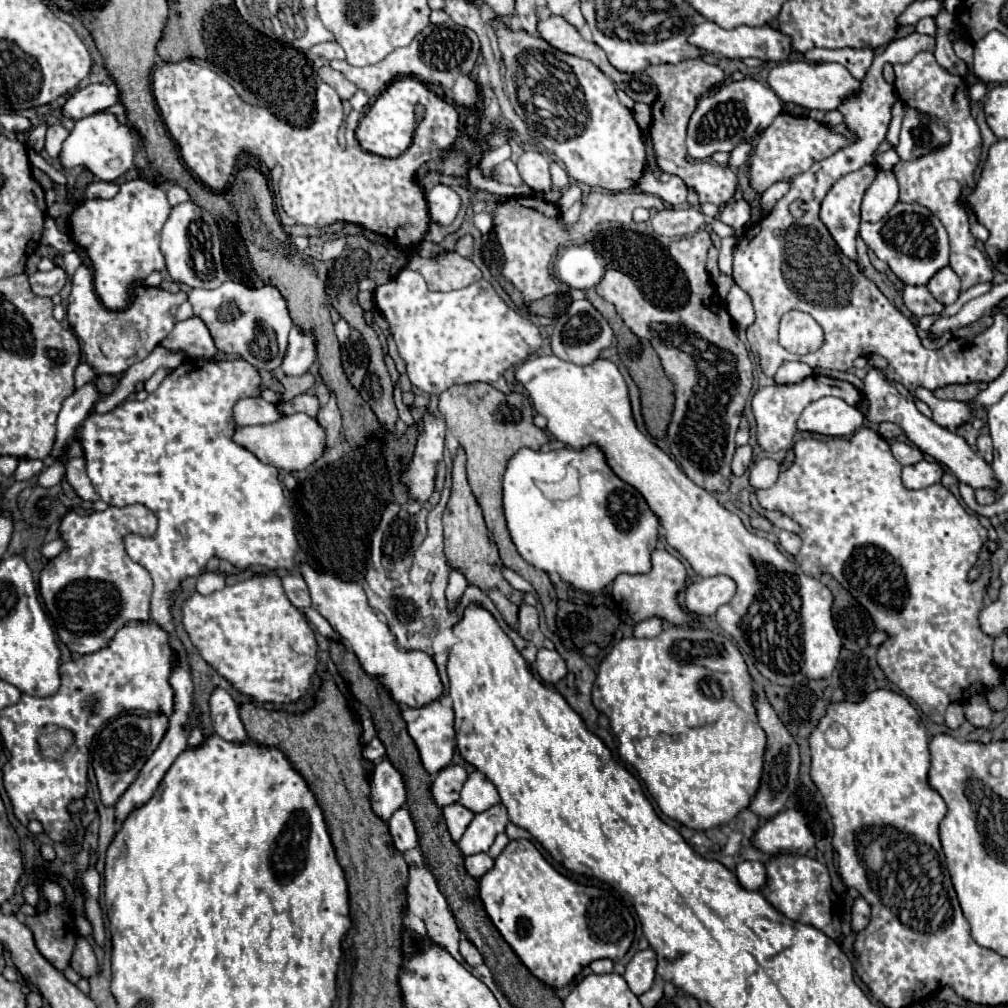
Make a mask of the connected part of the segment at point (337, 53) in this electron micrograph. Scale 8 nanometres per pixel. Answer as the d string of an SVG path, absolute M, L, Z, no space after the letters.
M320 43L320 45L316 45L314 49L312 49L316 55L320 55L320 57L324 57L324 59L328 59L328 61L332 61L332 59L344 59L346 57L346 53L342 51L342 47L338 47L338 43Z

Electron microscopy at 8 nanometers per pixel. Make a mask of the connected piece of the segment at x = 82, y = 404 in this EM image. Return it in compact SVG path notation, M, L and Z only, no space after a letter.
M92 381L82 385L70 397L64 399L62 411L58 415L58 425L56 425L58 431L56 431L56 443L54 443L52 457L62 455L66 445L74 439L76 431L80 429L82 421L90 415L96 401L98 401L98 393L96 393L96 385Z

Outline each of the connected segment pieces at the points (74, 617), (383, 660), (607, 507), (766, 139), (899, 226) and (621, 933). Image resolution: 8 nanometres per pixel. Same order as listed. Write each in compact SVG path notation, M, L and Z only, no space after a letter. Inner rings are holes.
M128 505L128 507L108 507L102 513L92 515L78 515L74 511L68 511L64 519L60 521L60 539L66 543L66 549L50 559L42 573L40 573L40 593L44 599L44 605L52 617L56 627L56 633L62 643L68 645L72 653L94 653L102 647L110 645L110 639L130 621L148 623L150 621L150 595L152 595L152 577L150 573L134 563L124 547L126 535L142 535L150 537L156 531L156 517L152 511L148 511L144 505Z
M302 565L300 573L304 581L308 583L312 607L334 627L334 631L338 631L350 643L362 669L370 677L378 679L396 703L422 707L424 703L430 703L432 699L438 699L442 695L442 683L440 683L434 659L424 651L398 649L394 633L390 631L386 623L382 623L376 617L360 585L340 581L338 577L332 577L332 575L318 573L308 565Z
M570 447L558 451L520 449L504 473L504 515L518 553L536 569L558 573L580 591L600 591L620 573L646 573L652 567L650 555L658 541L658 517L634 487L618 479L610 467L606 469L604 455L596 447L582 451Z
M780 113L774 123L760 135L760 141L750 159L750 185L764 193L772 183L780 179L792 179L812 167L814 161L826 159L850 141L842 135L830 133L822 123L810 117L794 117L790 113Z
M896 203L894 209L876 223L860 223L860 237L864 243L886 261L900 281L906 285L926 285L930 277L948 265L948 233L940 219L928 207L918 203Z
M516 839L496 857L494 867L480 877L480 899L496 929L514 949L520 961L546 985L558 989L570 983L596 959L622 959L634 941L634 917L618 891L610 887L582 885L556 871L528 839Z

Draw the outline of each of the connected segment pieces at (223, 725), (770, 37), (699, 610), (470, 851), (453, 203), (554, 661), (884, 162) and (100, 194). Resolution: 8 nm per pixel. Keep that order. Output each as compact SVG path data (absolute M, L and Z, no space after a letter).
M214 687L210 693L210 719L214 731L226 741L248 741L244 725L238 717L238 705L234 699L222 689Z
M702 21L696 25L694 33L688 39L692 45L700 47L706 53L720 53L728 59L744 59L744 57L758 57L762 61L774 61L774 63L782 63L790 57L792 53L792 39L782 33L780 29L774 29L770 25L762 25L762 27L736 27L736 29L722 29L720 25L716 25L714 21Z
M728 575L706 577L686 589L686 609L700 617L710 617L716 609L734 597L736 583Z
M496 803L494 807L476 813L470 827L460 839L460 851L462 855L474 855L480 851L488 851L488 847L494 843L494 837L502 833L508 825L508 813L502 803Z
M442 183L434 185L432 191L426 193L426 201L430 213L434 215L434 221L440 225L450 225L462 207L460 195L452 187Z
M544 647L538 649L534 669L546 683L558 683L562 677L566 677L564 659L558 655L558 651L550 651L550 649L544 649Z
M890 149L890 153L882 153L882 155L876 157L876 165L880 169L892 169L898 161L900 161L900 157L898 157L898 153L894 149Z
M96 181L92 182L85 191L85 196L88 199L101 198L110 199L113 198L119 190L119 186L113 182Z

